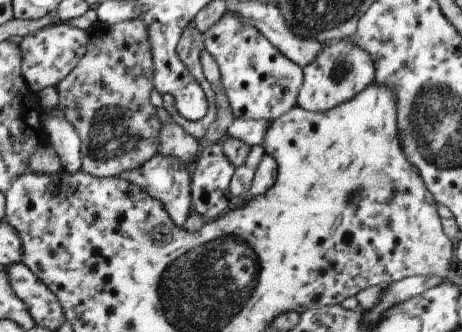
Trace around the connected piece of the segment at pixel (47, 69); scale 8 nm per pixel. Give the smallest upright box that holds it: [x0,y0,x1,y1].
[19,22,90,92]

